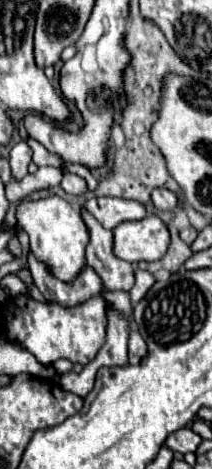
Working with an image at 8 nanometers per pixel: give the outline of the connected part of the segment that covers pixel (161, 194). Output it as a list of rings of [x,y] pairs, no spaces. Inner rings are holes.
[[[155,189],[151,193],[151,201],[161,211],[173,211],[179,205],[179,197],[169,189]]]

